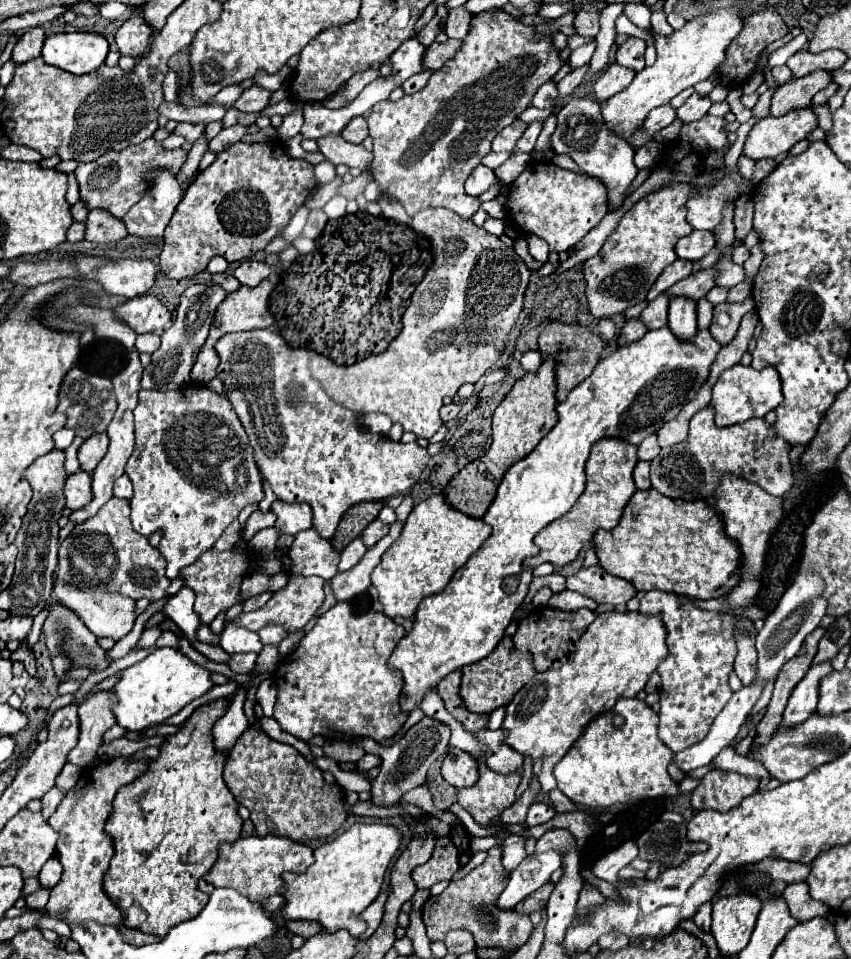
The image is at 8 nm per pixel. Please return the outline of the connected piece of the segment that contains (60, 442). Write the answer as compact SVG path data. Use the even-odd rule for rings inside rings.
M69 428L59 430L59 432L53 436L55 448L67 448L67 446L73 442L73 438L75 438L75 432L73 432L73 430L69 430Z

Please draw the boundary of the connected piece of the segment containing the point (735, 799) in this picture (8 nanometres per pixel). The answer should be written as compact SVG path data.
M715 768L691 792L691 806L695 810L727 812L729 808L739 806L743 798L755 794L757 788L757 778L745 778L741 774Z

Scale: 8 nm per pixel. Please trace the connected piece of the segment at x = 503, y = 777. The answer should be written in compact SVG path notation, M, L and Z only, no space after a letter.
M479 762L479 780L469 788L461 788L457 794L457 802L473 816L473 820L485 828L499 828L497 838L507 838L511 832L507 824L497 822L501 810L509 808L515 802L515 792L521 782L521 776L515 772L499 774L489 770L485 762Z

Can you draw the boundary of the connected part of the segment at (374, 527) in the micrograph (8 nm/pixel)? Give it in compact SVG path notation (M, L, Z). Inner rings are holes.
M379 518L375 520L375 522L371 522L367 528L365 528L365 532L361 534L363 536L363 540L365 540L365 544L371 548L381 536L385 536L389 532L389 526L387 524L383 524Z

